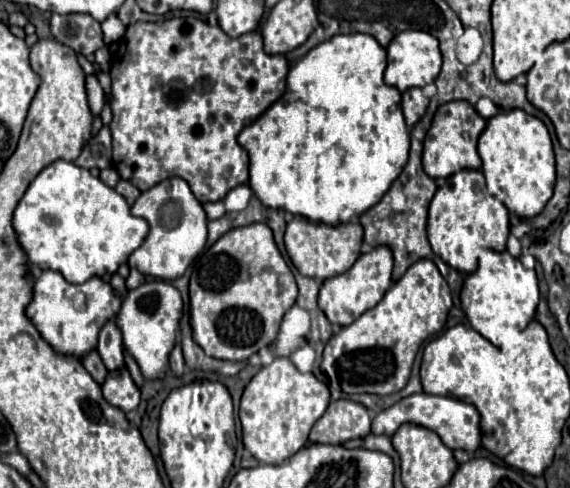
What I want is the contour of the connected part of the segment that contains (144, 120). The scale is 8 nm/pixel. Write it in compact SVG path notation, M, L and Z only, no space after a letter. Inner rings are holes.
M172 17L162 23L134 23L126 29L126 35L118 41L118 51L112 57L112 69L110 69L110 79L112 79L112 123L110 123L110 133L112 133L112 149L114 149L114 159L112 165L118 171L118 175L132 185L136 185L140 191L146 191L154 185L158 185L164 179L170 177L180 177L190 185L190 191L200 203L208 201L222 201L226 193L248 181L248 153L238 145L236 137L250 123L250 119L260 117L276 99L282 97L286 91L286 75L288 75L288 63L282 55L268 55L262 49L262 37L260 33L246 33L238 39L228 37L220 27L212 27L206 21L198 17Z

